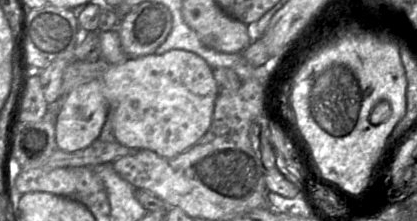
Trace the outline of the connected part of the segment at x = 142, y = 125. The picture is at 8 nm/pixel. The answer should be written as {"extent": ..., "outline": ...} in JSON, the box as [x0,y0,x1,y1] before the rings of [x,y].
{"extent":[99,49,218,158],"outline":[[[182,49],[110,65],[99,82],[108,111],[113,113],[116,141],[132,150],[148,149],[166,158],[190,149],[202,139],[212,121],[218,96],[212,70],[199,55]]]}

